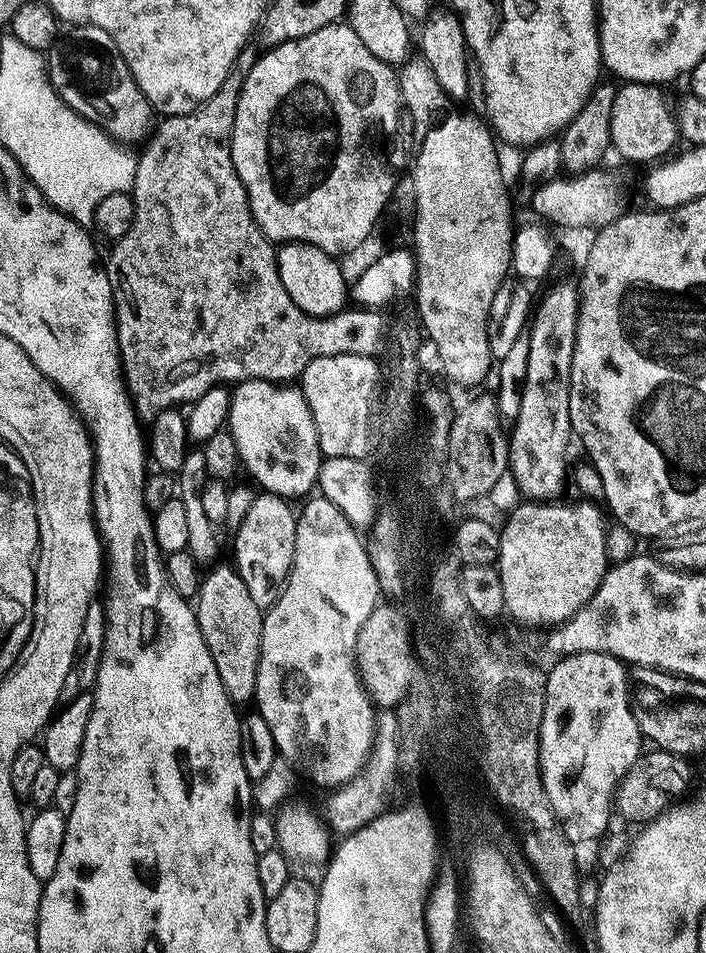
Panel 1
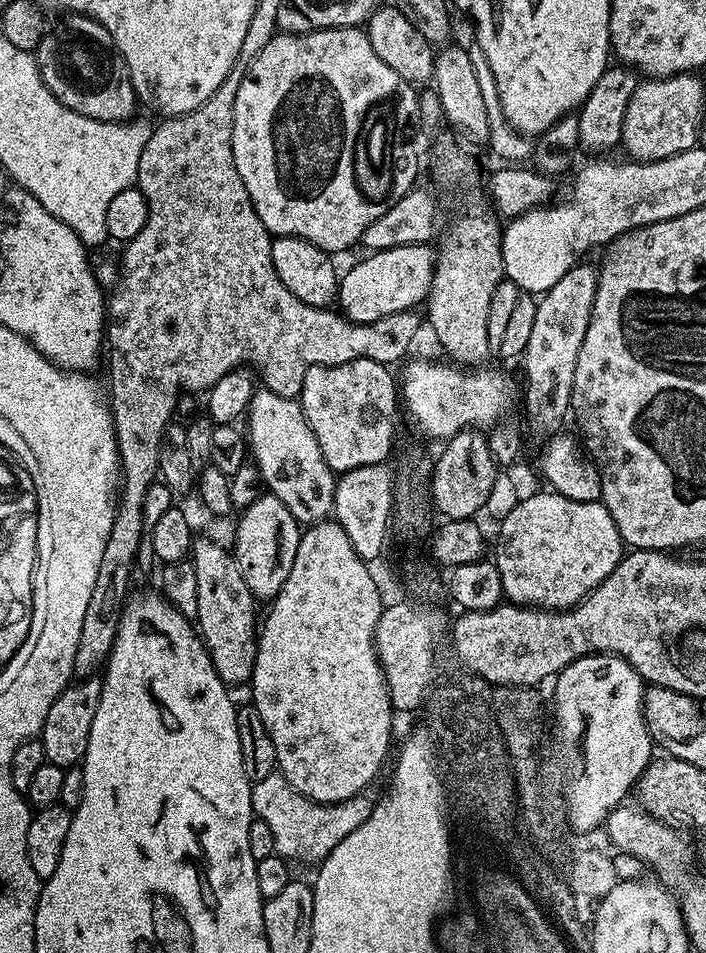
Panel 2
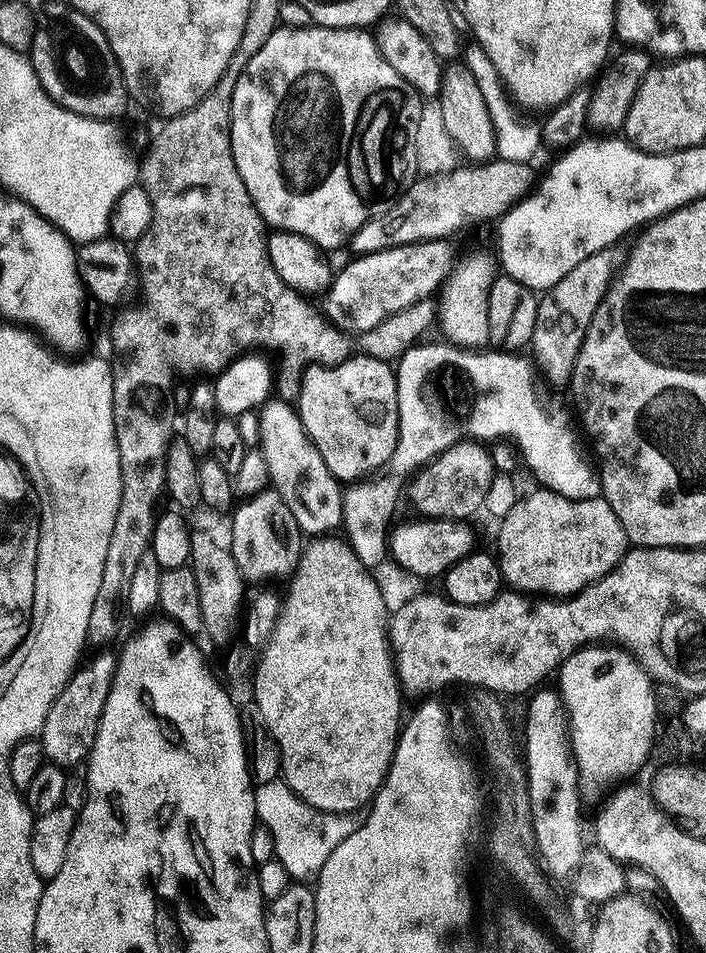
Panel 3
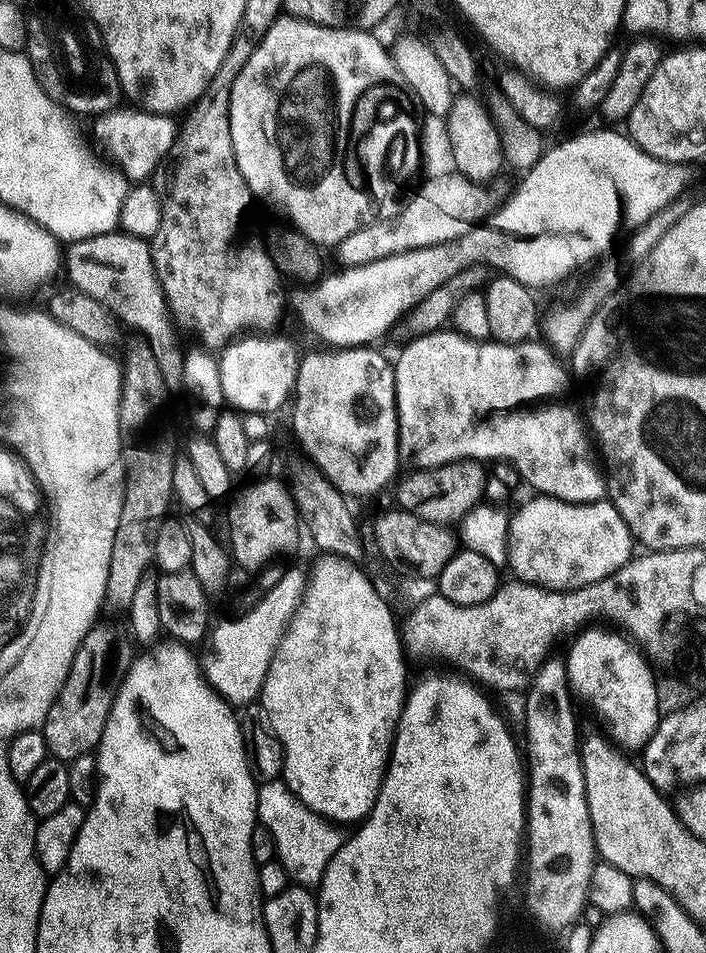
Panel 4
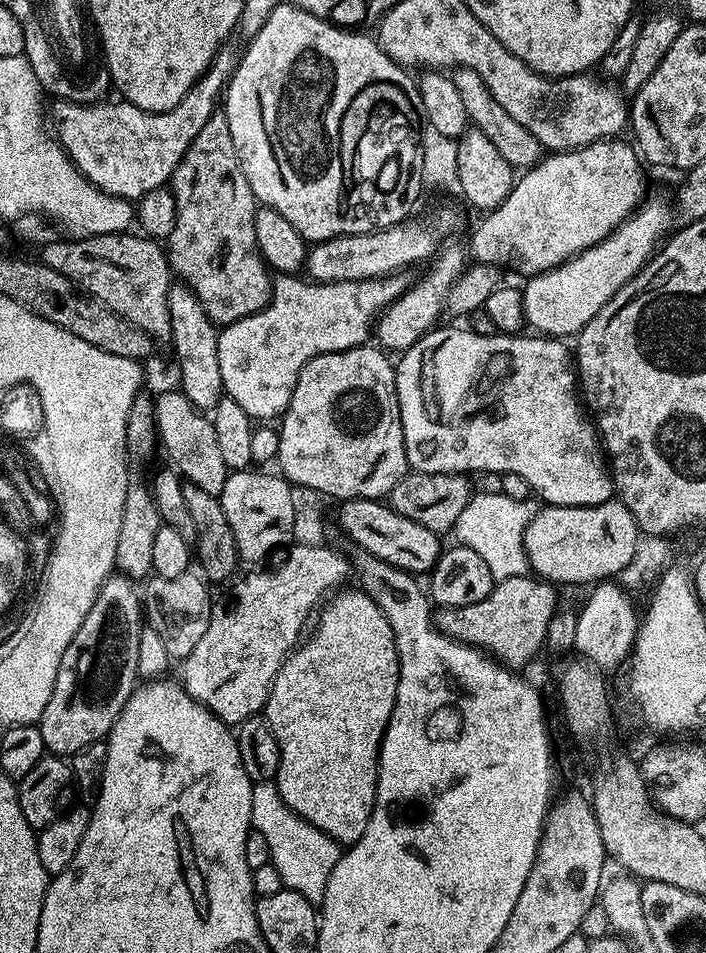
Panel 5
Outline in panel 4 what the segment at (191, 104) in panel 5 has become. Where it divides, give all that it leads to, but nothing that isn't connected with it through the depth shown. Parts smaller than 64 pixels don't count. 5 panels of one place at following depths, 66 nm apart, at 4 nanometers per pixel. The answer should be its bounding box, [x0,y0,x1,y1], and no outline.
[92,106,178,182]

